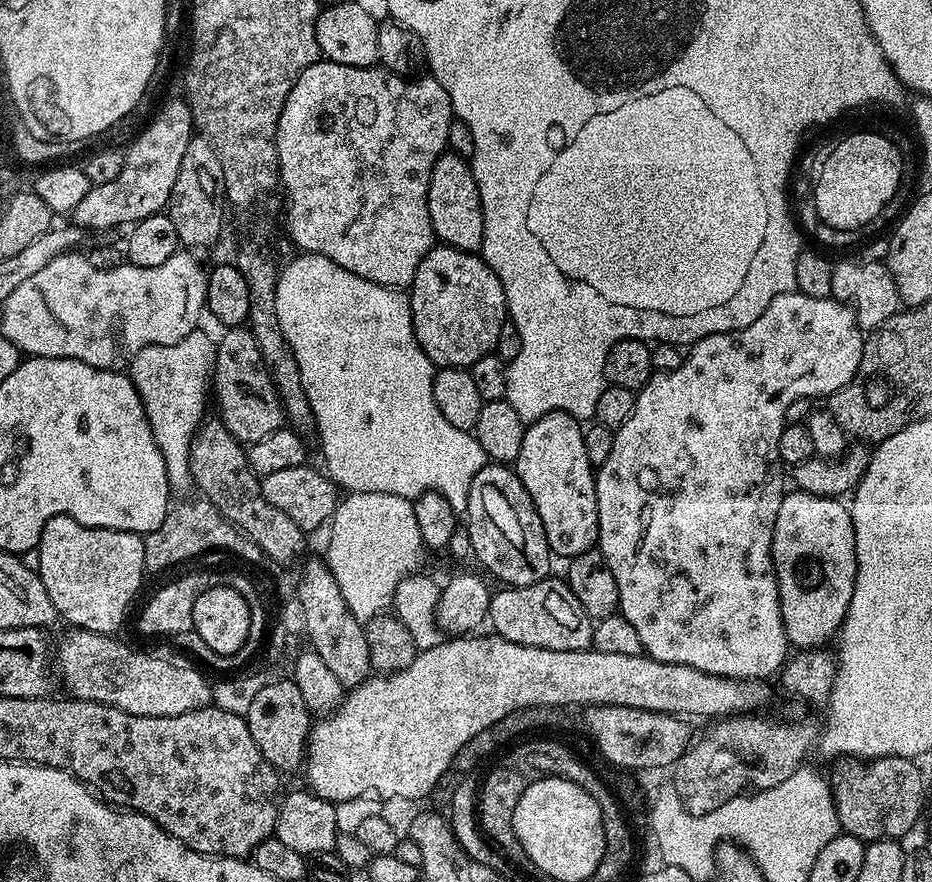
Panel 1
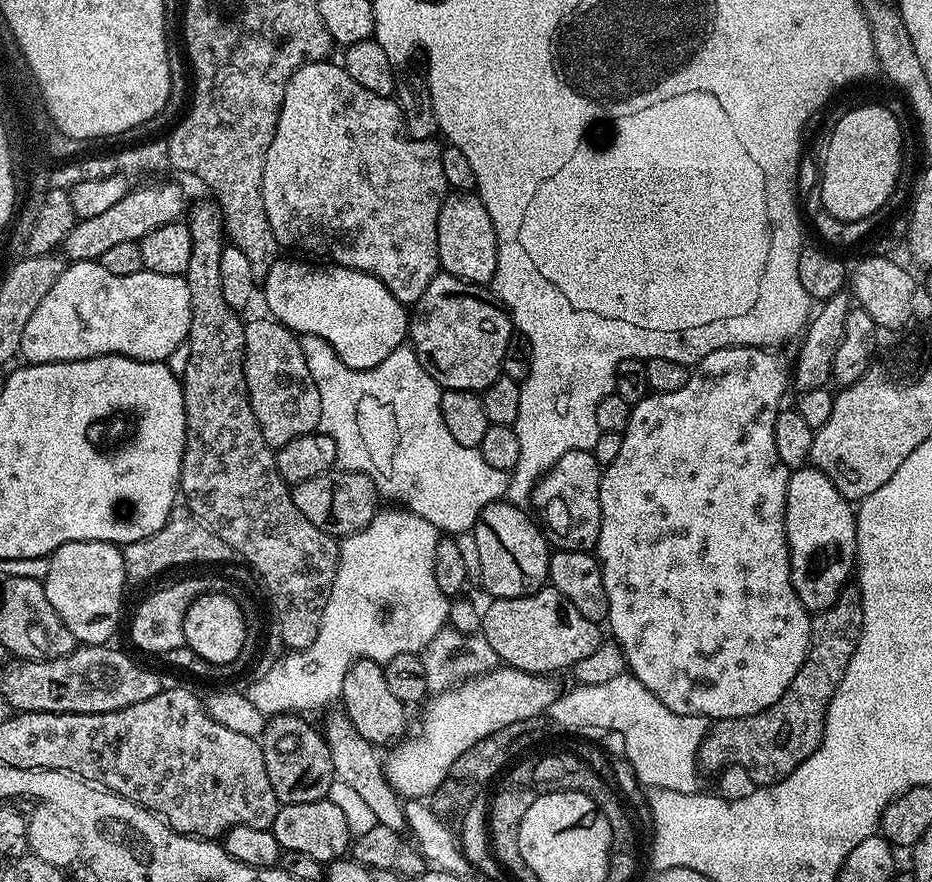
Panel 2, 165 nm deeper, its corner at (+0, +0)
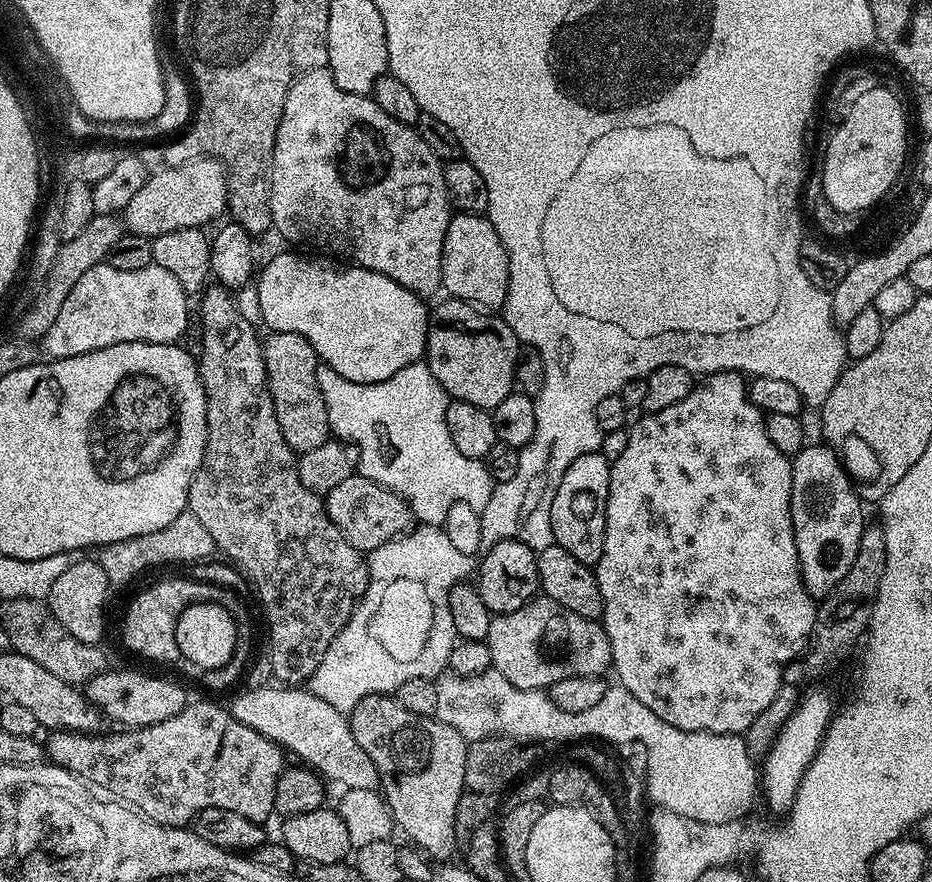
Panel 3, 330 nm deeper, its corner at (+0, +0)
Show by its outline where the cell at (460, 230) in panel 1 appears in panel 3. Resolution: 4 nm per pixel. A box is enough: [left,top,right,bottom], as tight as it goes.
[440,212,510,310]

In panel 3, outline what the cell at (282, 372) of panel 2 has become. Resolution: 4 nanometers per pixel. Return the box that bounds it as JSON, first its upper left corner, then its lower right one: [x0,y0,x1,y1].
[262,330,330,454]

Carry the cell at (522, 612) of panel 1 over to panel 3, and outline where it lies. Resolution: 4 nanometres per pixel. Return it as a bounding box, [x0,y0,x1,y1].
[486,594,612,690]

